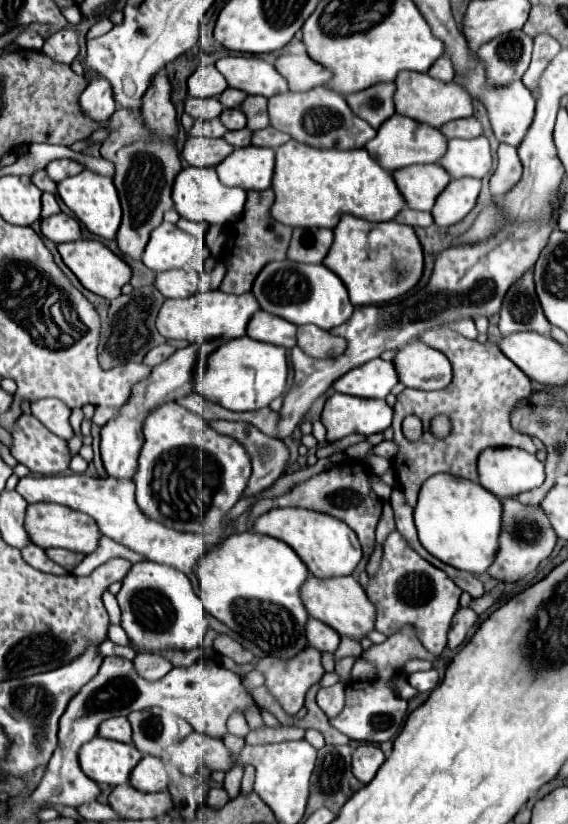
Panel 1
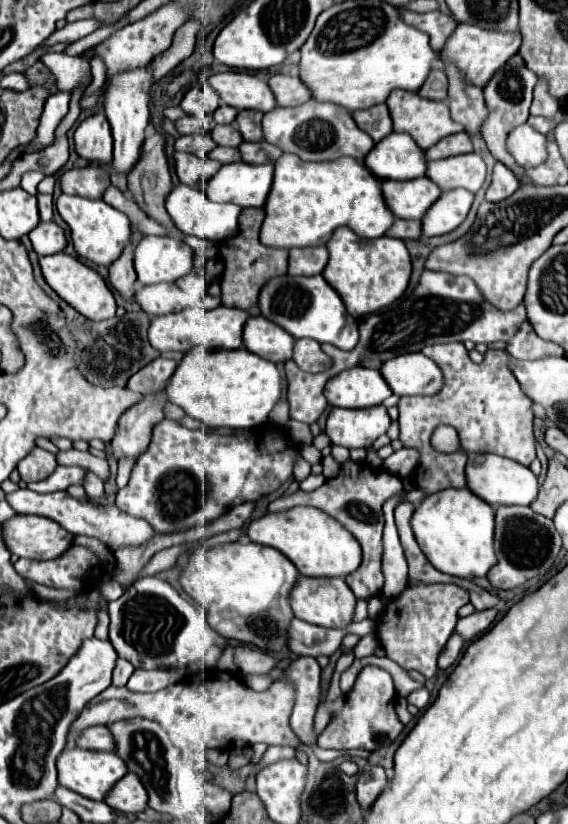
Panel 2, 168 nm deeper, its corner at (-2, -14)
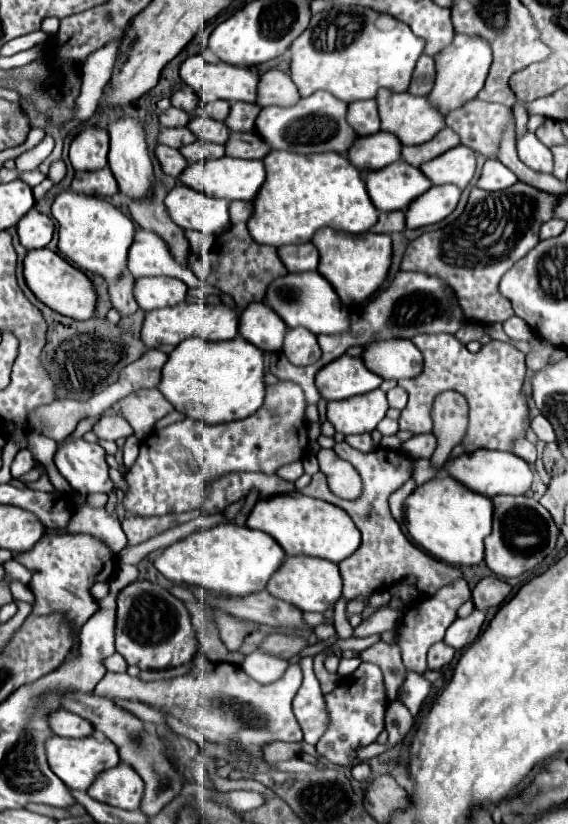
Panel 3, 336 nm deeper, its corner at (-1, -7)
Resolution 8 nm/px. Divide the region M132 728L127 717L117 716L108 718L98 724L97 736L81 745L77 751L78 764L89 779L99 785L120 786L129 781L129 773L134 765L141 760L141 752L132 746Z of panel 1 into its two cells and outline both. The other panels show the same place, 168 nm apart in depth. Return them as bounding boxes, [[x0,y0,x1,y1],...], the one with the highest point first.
[[97,717,132,743],[77,736,141,785]]

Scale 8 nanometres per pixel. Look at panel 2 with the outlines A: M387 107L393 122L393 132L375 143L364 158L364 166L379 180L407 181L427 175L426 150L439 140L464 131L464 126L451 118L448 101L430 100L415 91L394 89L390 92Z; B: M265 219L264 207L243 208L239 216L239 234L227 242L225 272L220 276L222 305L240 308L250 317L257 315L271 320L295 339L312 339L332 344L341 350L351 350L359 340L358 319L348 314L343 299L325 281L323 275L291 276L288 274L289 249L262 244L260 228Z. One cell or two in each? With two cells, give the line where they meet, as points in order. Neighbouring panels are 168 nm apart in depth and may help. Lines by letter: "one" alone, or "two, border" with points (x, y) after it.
A: two, border (393, 131), (406, 132), (425, 151)
B: two, border (287, 273), (272, 277), (259, 290), (257, 305), (260, 314)

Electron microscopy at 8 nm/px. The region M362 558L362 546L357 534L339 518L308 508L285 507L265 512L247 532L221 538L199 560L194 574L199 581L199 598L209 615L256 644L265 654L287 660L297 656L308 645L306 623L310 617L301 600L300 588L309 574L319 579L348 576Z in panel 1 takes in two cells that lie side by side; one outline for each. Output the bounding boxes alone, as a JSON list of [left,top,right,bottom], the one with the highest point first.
[[251,508,363,579],[194,530,310,660]]

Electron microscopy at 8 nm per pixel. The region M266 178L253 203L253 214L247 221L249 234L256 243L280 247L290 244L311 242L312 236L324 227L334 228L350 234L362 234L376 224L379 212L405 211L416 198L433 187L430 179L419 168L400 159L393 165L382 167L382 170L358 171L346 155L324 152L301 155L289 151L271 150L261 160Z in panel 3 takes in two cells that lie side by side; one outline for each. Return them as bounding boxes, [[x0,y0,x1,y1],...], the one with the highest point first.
[[247,150,379,247],[363,159,433,212]]

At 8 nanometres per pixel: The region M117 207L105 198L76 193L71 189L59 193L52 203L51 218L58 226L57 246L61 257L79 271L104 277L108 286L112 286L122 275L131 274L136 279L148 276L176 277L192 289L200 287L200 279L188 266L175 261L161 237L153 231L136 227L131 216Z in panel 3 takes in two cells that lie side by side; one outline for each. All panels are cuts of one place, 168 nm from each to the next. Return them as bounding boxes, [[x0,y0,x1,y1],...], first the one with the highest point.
[[51,189,136,286],[127,227,200,287]]

